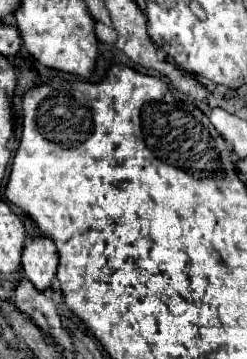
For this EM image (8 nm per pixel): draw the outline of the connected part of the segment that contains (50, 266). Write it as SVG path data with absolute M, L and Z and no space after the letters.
M38 235L24 245L22 271L38 291L44 291L52 285L56 269L58 269L58 251L52 239Z

